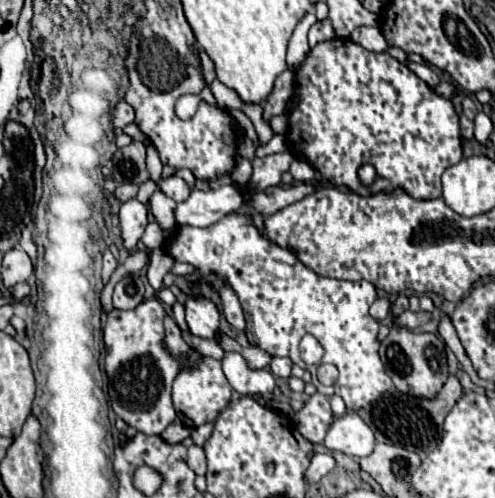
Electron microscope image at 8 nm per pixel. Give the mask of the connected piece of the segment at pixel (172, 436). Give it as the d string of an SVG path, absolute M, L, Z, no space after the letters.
M173 422L173 424L167 426L167 428L163 430L163 434L161 434L161 438L163 438L165 442L171 442L171 444L181 442L181 440L185 440L187 436L189 436L189 430L187 430L181 422Z

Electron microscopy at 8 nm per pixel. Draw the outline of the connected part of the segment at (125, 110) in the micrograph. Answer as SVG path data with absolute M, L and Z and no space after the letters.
M121 100L121 102L117 104L117 108L115 108L113 122L115 122L117 128L125 128L125 126L133 124L133 122L135 122L135 110L133 110L125 100Z

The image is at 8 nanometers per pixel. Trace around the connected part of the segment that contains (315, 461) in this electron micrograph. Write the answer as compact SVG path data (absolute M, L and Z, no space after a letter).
M313 454L311 456L311 466L307 468L307 480L309 482L319 482L333 468L335 468L335 458L331 454Z

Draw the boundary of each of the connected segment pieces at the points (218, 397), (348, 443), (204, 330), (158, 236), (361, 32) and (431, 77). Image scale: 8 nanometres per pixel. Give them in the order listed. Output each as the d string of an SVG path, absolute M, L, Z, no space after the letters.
M165 316L165 340L163 346L169 354L173 354L175 358L179 358L179 362L183 364L181 372L177 374L175 382L173 382L173 404L175 410L179 414L179 418L183 418L183 422L187 426L201 426L205 422L215 422L215 418L219 416L219 412L229 404L231 400L231 392L233 388L229 386L221 362L209 356L199 354L197 350L191 350L191 346L181 338L179 326L175 324L173 318Z
M347 412L335 418L331 430L325 436L325 446L331 452L341 452L345 456L363 458L375 448L375 436L371 428L355 412Z
M189 298L185 304L185 316L191 334L215 340L215 334L219 332L219 310L213 302L207 298Z
M149 222L149 226L145 228L145 234L143 234L141 242L149 250L155 250L155 248L161 248L163 246L163 230L157 226L157 222Z
M359 26L351 32L349 38L355 44L359 44L371 52L385 52L387 50L387 42L385 42L383 34L379 32L379 28L375 28L375 26Z
M410 61L407 64L407 67L419 76L419 78L425 81L431 88L438 86L441 81L441 78L425 64L417 64Z

